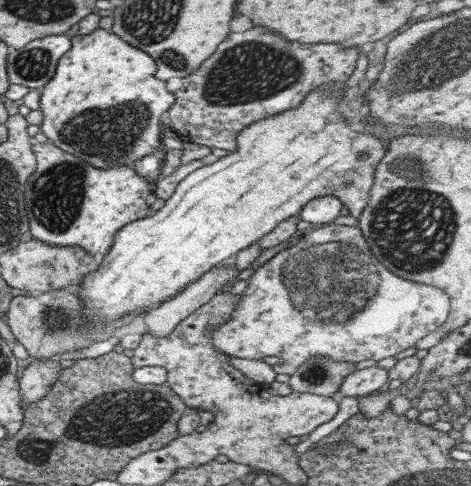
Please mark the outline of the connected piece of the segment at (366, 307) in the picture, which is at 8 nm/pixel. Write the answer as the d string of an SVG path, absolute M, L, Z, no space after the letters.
M327 224L314 227L311 233L304 236L296 245L281 249L273 258L261 264L261 266L254 270L247 281L249 283L247 283L245 291L241 293L240 302L234 306L230 318L224 320L221 325L217 325L211 331L212 345L230 357L248 358L249 360L261 360L265 356L281 358L281 362L277 362L277 364L273 364L271 367L276 374L288 374L289 376L302 362L319 355L333 359L334 361L352 363L361 362L363 359L378 361L381 358L389 358L389 356L393 356L397 352L405 350L405 348L414 346L420 338L431 334L431 332L434 332L439 326L443 325L443 321L446 320L450 307L448 296L442 290L427 284L409 282L405 278L393 276L391 271L387 272L383 264L379 264L375 256L371 256L371 250L368 249L357 226L353 226L352 228L351 226Z

